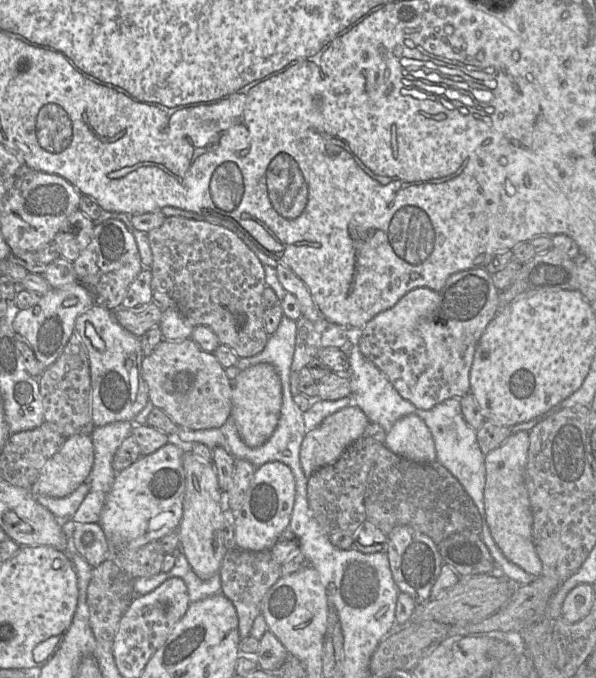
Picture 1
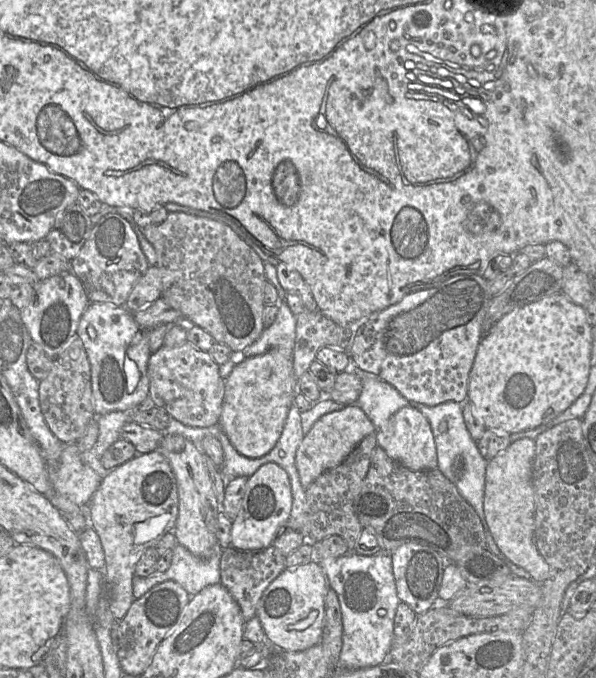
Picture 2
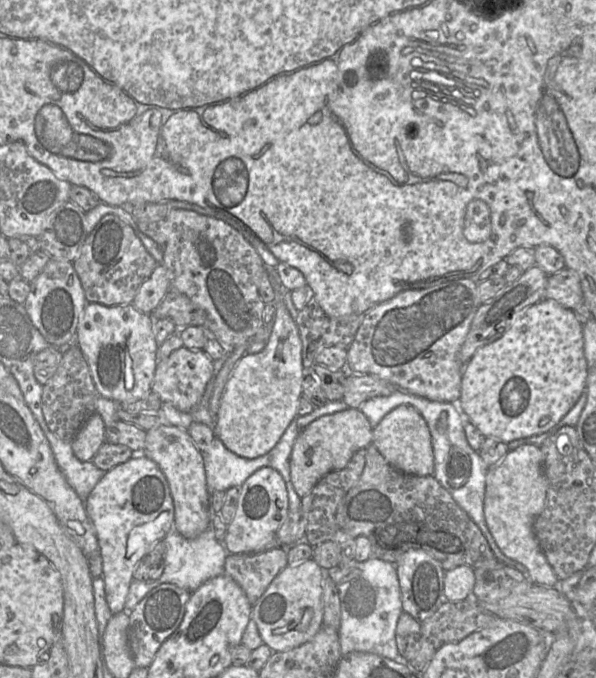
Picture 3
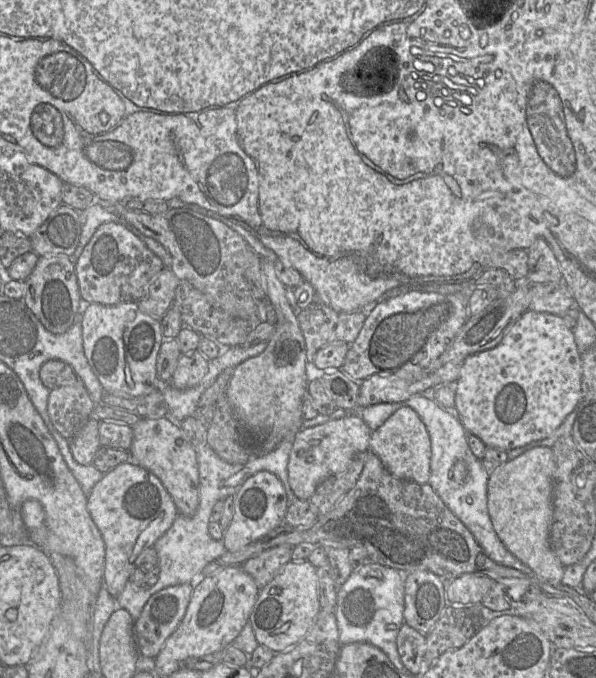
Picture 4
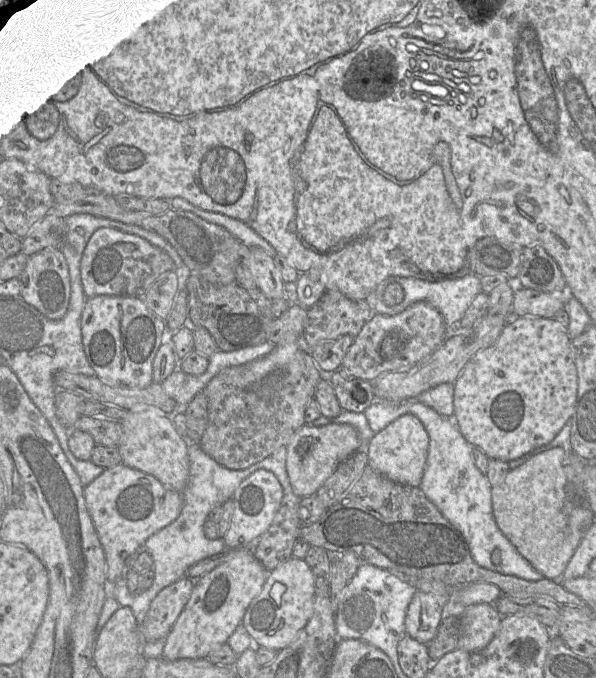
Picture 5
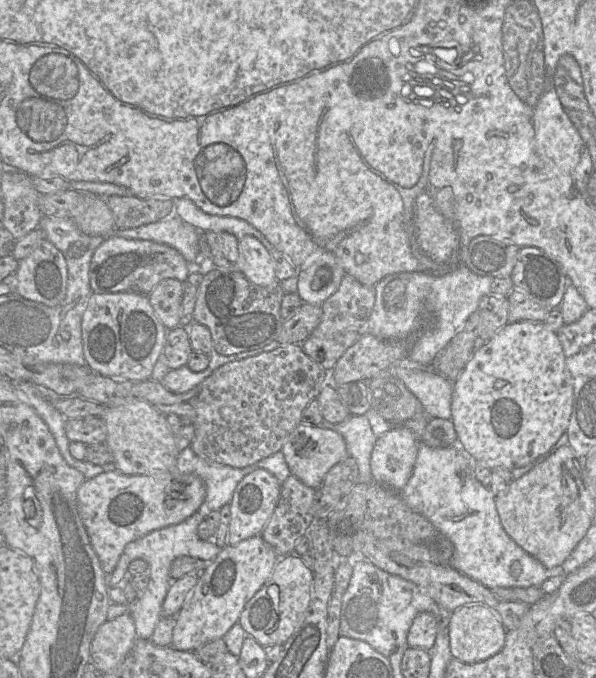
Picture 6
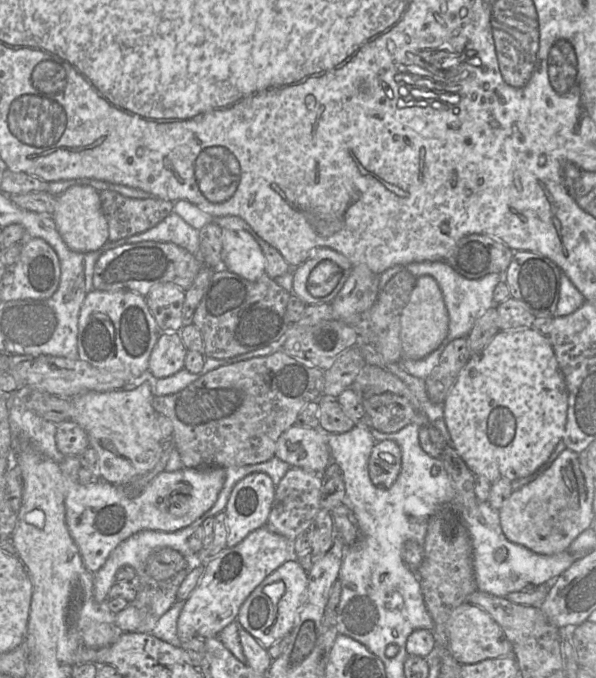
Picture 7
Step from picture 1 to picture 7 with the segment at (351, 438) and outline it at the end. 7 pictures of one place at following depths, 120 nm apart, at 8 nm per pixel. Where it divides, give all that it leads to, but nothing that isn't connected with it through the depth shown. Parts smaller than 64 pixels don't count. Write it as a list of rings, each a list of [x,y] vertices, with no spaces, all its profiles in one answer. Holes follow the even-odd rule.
[[[293,425],[281,434],[275,456],[309,472],[323,474],[332,461],[328,438],[321,429]]]

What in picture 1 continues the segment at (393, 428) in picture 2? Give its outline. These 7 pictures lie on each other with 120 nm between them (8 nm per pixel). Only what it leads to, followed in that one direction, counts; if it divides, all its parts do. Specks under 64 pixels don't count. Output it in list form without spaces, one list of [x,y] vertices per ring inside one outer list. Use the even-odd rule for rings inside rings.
[[[415,414],[397,420],[387,432],[385,446],[395,454],[416,462],[434,462],[436,447],[425,422]]]

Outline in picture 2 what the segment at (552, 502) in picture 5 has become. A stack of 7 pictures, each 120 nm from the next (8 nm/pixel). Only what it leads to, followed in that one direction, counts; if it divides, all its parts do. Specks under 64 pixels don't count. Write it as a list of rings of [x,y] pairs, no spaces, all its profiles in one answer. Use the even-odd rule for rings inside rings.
[[[524,437],[514,442],[487,462],[484,514],[491,534],[500,549],[514,564],[528,571],[535,583],[544,582],[549,566],[535,544],[535,495],[532,485],[532,466],[535,440]]]

